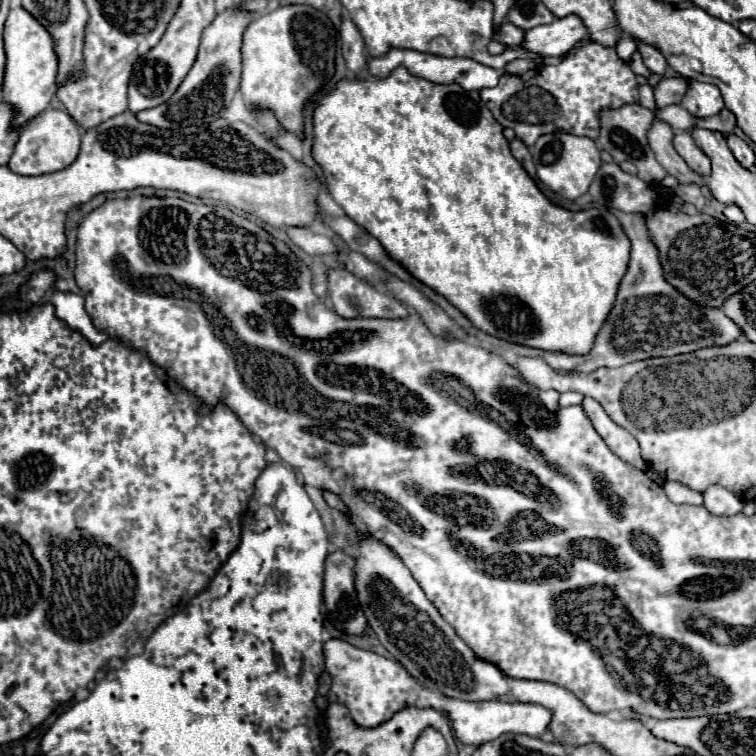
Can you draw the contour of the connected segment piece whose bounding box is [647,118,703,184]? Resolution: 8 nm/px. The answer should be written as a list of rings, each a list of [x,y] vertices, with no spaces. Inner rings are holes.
[[[655,118],[649,132],[647,132],[647,140],[649,140],[649,146],[651,150],[655,152],[657,156],[657,162],[667,170],[667,174],[675,176],[679,182],[697,182],[701,184],[701,176],[697,176],[695,172],[689,172],[689,166],[685,164],[685,160],[681,160],[681,156],[675,152],[673,148],[673,136],[675,136],[675,130]]]

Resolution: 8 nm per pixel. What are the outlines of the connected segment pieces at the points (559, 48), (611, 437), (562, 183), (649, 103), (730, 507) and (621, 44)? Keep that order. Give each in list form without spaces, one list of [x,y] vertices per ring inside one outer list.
[[[577,14],[555,18],[551,24],[531,28],[525,36],[525,48],[541,56],[561,56],[577,42],[587,38],[589,30]]]
[[[585,398],[583,400],[583,408],[585,408],[585,414],[589,416],[593,428],[599,432],[599,436],[605,440],[605,444],[621,458],[625,460],[627,464],[647,472],[647,464],[645,460],[641,458],[639,454],[639,444],[637,440],[621,426],[617,426],[609,416],[607,412],[601,408],[601,404],[593,398]]]
[[[551,132],[543,134],[529,150],[537,166],[537,178],[567,200],[577,200],[579,196],[583,196],[589,190],[593,176],[597,174],[597,168],[601,166],[599,148],[587,136],[575,136],[569,132]]]
[[[639,84],[639,104],[653,110],[653,88],[649,84]]]
[[[713,486],[707,488],[703,492],[705,498],[705,508],[715,514],[715,516],[733,516],[739,514],[743,510],[743,500],[739,500],[737,496],[733,496],[733,492],[721,488],[721,486]]]
[[[621,36],[621,38],[617,40],[617,44],[615,44],[615,50],[617,50],[617,54],[619,54],[621,60],[629,62],[631,54],[637,50],[637,44],[635,44],[635,40],[633,40],[631,36]]]

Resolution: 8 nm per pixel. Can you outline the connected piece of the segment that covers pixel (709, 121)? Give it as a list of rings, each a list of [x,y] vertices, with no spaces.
[[[723,108],[717,116],[711,116],[711,118],[705,118],[705,120],[697,120],[693,118],[693,124],[695,126],[701,126],[701,128],[709,128],[709,130],[719,130],[723,134],[731,134],[735,130],[735,114],[729,112],[727,108]]]

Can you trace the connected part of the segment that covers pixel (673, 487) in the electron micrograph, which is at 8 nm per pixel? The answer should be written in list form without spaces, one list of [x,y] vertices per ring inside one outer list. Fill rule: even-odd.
[[[665,482],[663,484],[663,490],[669,496],[669,500],[675,502],[675,504],[697,504],[695,492],[689,490],[689,488],[685,488],[679,482]]]

